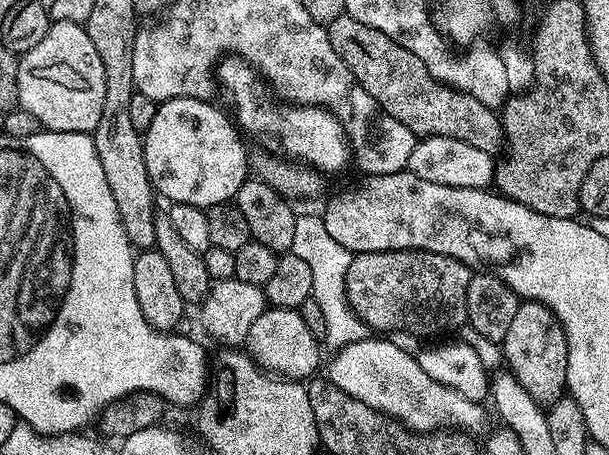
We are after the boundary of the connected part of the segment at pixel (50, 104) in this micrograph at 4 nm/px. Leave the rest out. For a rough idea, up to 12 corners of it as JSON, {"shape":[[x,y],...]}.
{"shape":[[53,21],[19,58],[19,108],[95,134],[106,71],[87,28]]}

